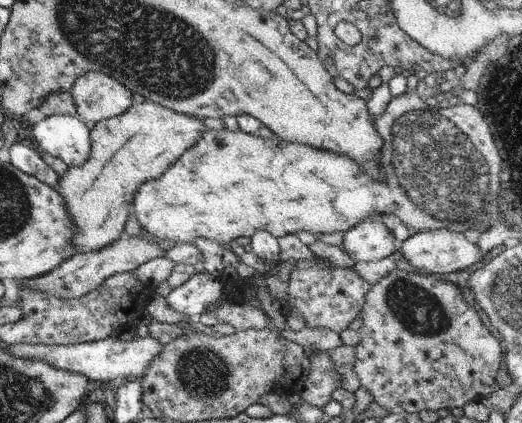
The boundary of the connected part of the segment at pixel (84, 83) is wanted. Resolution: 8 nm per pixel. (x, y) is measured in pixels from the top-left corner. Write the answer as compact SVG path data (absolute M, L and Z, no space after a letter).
M95 70L77 76L70 93L76 115L88 125L123 114L131 106L132 93L115 78Z

